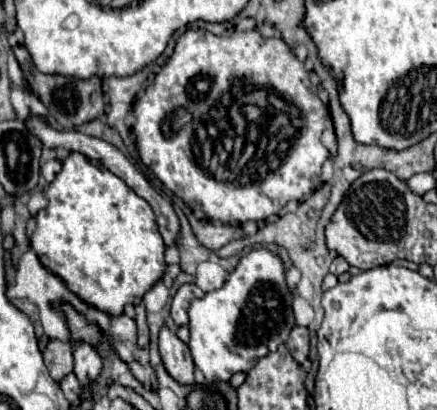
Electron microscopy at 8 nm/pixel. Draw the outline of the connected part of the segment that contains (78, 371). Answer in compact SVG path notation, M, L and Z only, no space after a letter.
M74 341L74 375L82 385L92 385L102 369L102 357L86 341Z

